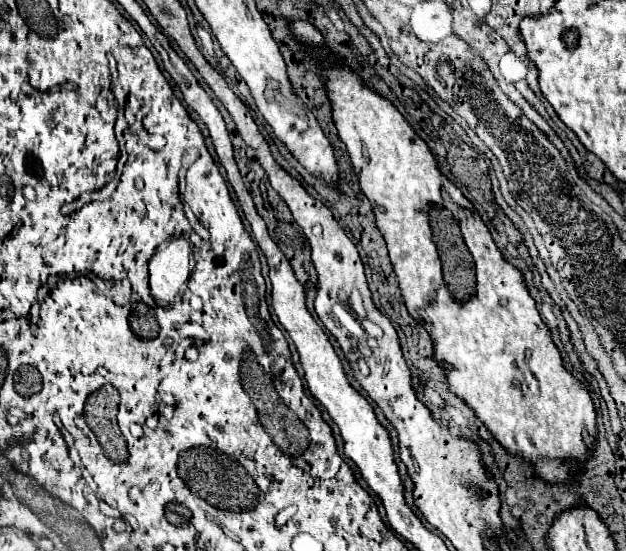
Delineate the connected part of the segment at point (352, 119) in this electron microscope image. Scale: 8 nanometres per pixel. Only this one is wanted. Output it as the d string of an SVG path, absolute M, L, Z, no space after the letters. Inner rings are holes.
M302 19L288 21L290 35L302 45L304 53L316 61L320 69L320 77L324 81L324 89L332 107L332 121L338 131L340 141L346 145L352 167L358 169L358 181L362 193L372 203L376 223L380 233L386 239L390 261L394 273L398 277L398 285L410 315L428 329L434 339L436 361L446 369L448 381L452 391L462 397L480 421L488 427L488 431L512 453L522 455L524 459L534 465L536 473L542 475L546 481L570 481L572 473L566 459L586 459L586 449L594 445L596 433L596 411L590 399L588 387L578 381L564 365L558 347L552 341L550 329L544 325L536 301L530 297L528 287L524 283L524 275L520 269L510 265L502 253L498 251L488 227L476 213L474 205L462 195L462 191L440 173L438 163L428 149L428 145L418 135L408 135L408 121L402 113L380 93L366 87L350 67L340 65L328 51L322 33L310 23ZM438 203L444 205L452 215L458 219L462 237L474 257L476 269L476 285L474 293L468 301L458 303L452 293L446 289L442 271L440 271L440 257L436 245L432 241L432 229L428 223L428 205Z

